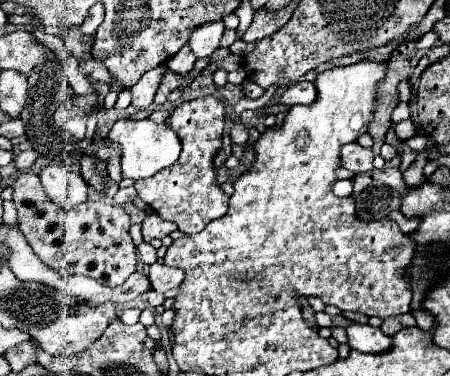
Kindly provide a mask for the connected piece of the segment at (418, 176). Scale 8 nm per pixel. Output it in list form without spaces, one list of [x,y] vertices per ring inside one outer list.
[[[417,156],[415,164],[405,172],[405,182],[409,184],[409,188],[415,188],[415,186],[421,186],[421,182],[425,182],[425,176],[423,176],[423,166],[425,166],[425,156]]]

